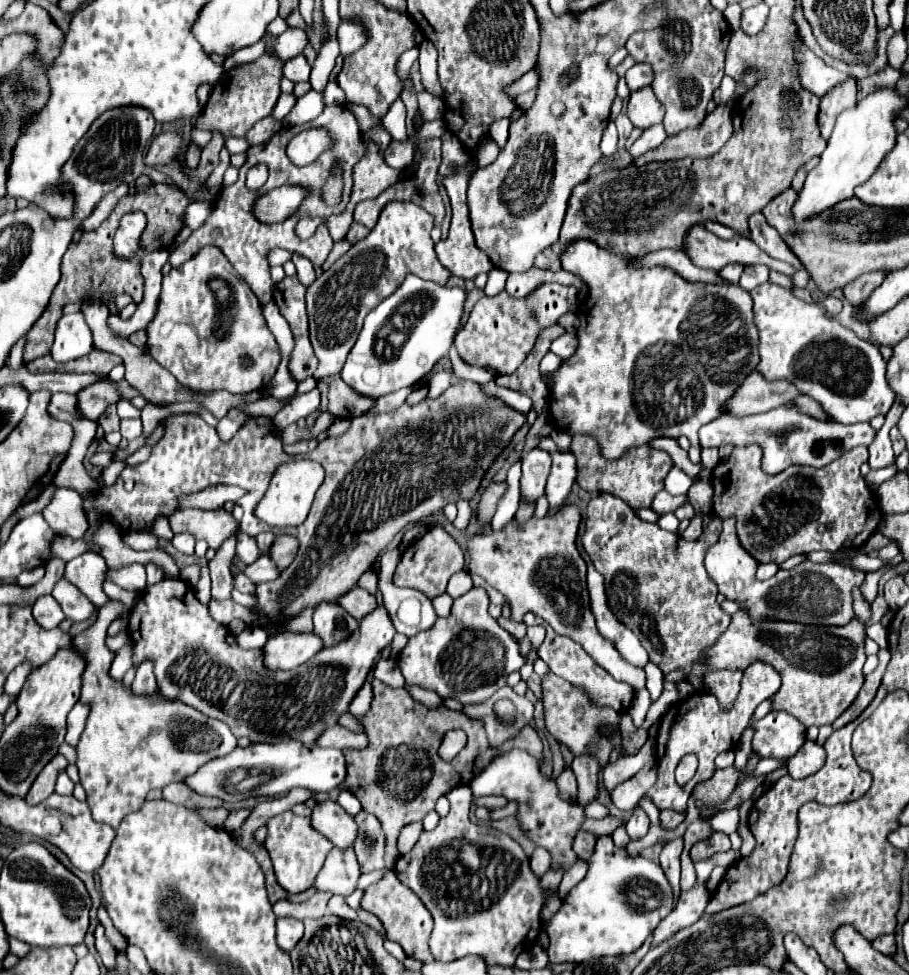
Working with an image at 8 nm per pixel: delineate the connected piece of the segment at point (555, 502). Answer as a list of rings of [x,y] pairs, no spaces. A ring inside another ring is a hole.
[[[550,437],[540,439],[540,447],[548,449],[552,455],[552,471],[548,475],[546,495],[550,509],[558,509],[560,505],[564,505],[566,497],[570,495],[572,483],[576,481],[576,457],[570,449],[558,449]]]

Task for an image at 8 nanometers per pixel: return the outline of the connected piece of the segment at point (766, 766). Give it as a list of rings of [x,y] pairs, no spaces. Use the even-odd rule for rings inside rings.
[[[762,759],[758,763],[758,767],[748,775],[748,777],[754,777],[754,775],[768,775],[772,771],[776,771],[778,767],[786,767],[786,759]]]

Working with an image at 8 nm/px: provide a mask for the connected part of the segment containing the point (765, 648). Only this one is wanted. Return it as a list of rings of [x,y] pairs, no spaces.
[[[736,611],[724,635],[720,635],[712,647],[704,649],[702,661],[692,667],[688,675],[688,683],[700,691],[706,669],[734,671],[740,667],[740,671],[744,671],[748,665],[764,661],[782,677],[782,687],[772,697],[774,711],[794,715],[804,727],[832,725],[834,719],[838,719],[852,705],[864,685],[864,637],[864,623],[860,623],[858,617],[842,627],[818,627],[780,621],[750,623],[744,611]]]

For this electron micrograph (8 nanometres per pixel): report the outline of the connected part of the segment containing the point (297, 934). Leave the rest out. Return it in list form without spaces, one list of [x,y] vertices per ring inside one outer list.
[[[278,919],[276,921],[276,943],[284,953],[290,953],[292,947],[302,939],[304,925],[296,919]]]

